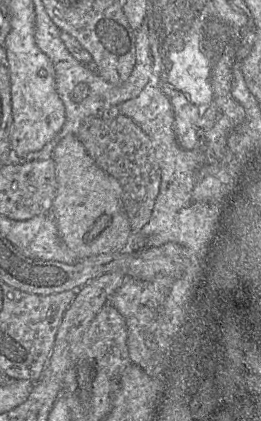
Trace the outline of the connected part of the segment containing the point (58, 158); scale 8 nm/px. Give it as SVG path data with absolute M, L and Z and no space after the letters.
M75 135L64 137L53 150L51 158L55 163L57 184L56 195L51 207L51 217L68 248L79 259L126 250L131 231L123 206L122 188L118 180L94 162Z

